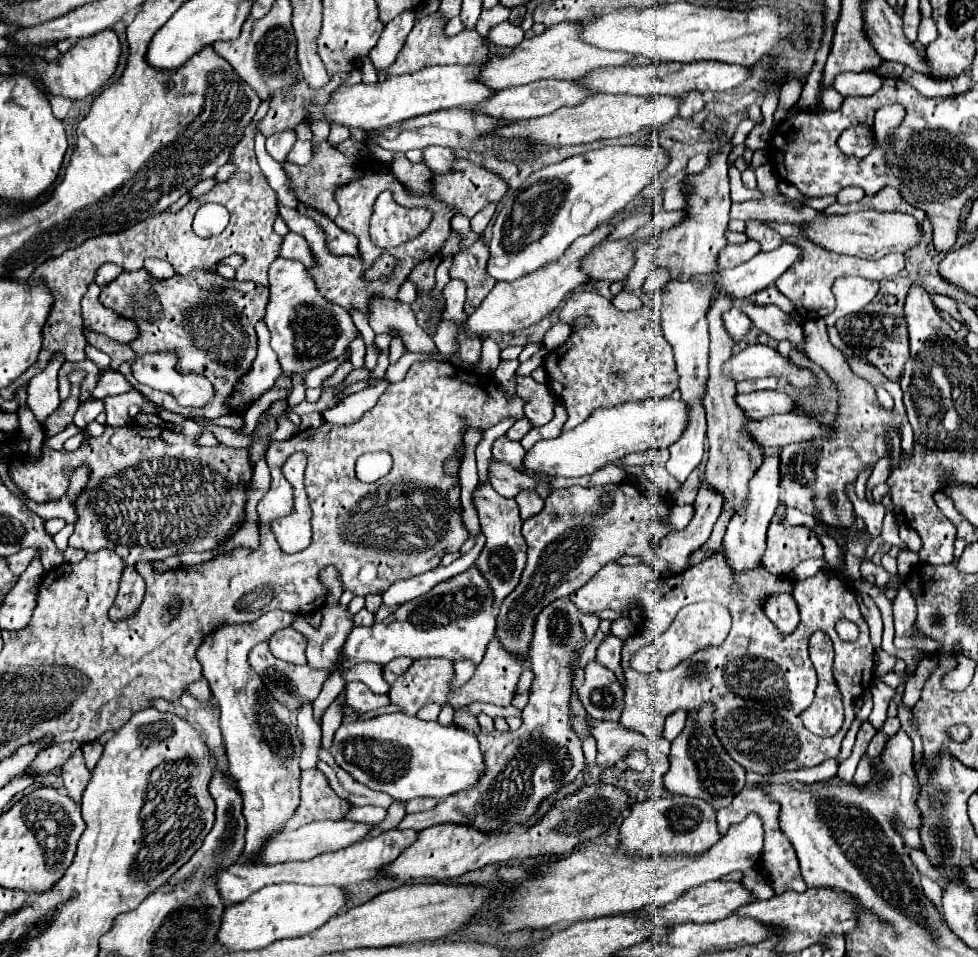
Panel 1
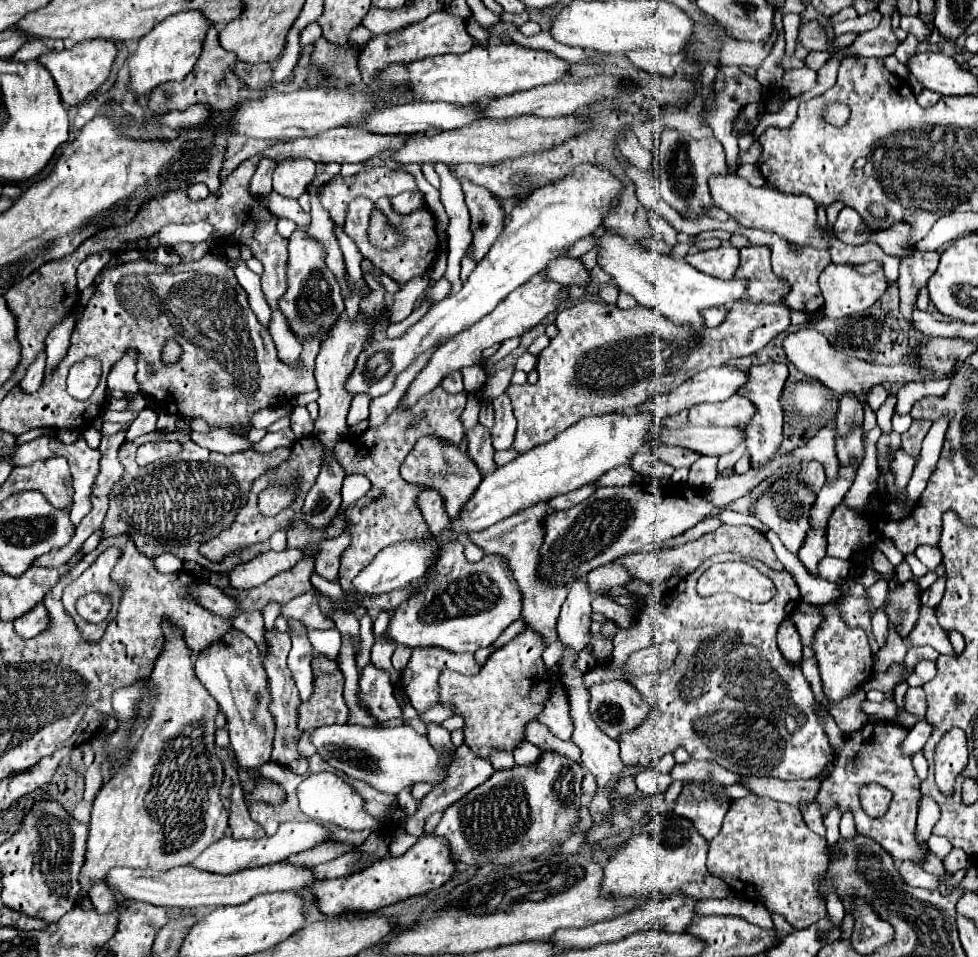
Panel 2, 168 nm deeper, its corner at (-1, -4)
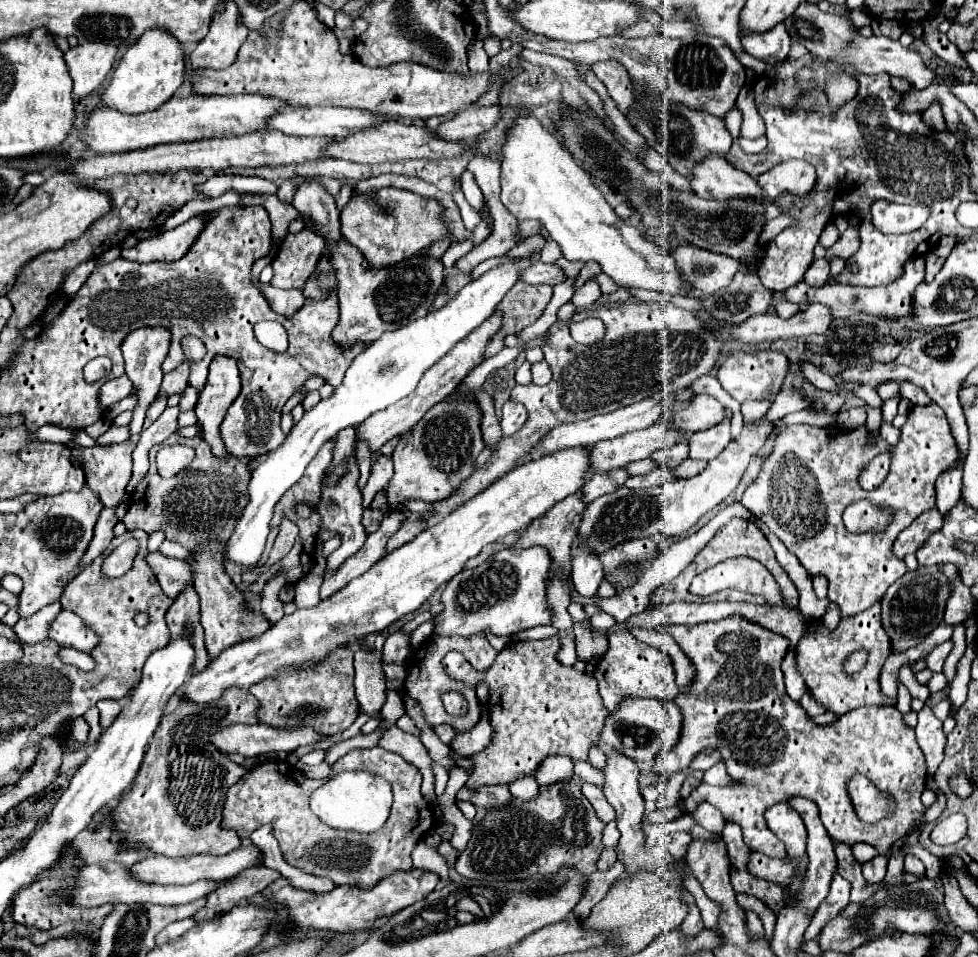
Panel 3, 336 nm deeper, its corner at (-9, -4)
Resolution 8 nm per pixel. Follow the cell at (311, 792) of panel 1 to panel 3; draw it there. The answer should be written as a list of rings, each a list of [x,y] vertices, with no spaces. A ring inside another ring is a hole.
[[[380,747],[354,749],[332,765],[331,775],[360,769],[384,777],[394,791],[390,817],[384,827],[374,833],[332,833],[332,829],[326,823],[318,821],[318,817],[308,807],[312,789],[320,787],[325,781],[306,777],[288,761],[260,763],[250,769],[238,783],[234,783],[226,793],[222,825],[234,829],[240,837],[248,837],[256,827],[270,823],[274,829],[274,837],[280,841],[284,859],[290,865],[306,873],[330,877],[334,885],[358,885],[370,889],[378,879],[386,877],[386,873],[396,873],[396,869],[412,869],[410,853],[414,845],[424,837],[424,833],[432,827],[432,811],[420,795],[420,771],[414,765],[406,763],[400,755],[388,753]]]

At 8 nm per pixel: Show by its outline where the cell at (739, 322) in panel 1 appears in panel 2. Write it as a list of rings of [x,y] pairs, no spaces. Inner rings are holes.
[[[722,305],[702,311],[702,319],[706,321],[706,327],[716,327],[724,317],[726,317],[726,307],[722,307]]]

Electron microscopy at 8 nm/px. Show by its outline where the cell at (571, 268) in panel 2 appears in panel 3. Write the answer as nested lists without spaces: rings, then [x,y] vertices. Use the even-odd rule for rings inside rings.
[[[536,261],[530,269],[526,269],[526,273],[522,273],[520,281],[526,281],[526,283],[546,283],[546,285],[558,285],[562,281],[566,281],[566,273],[558,267],[558,265],[548,265],[548,263],[542,263],[542,261]]]

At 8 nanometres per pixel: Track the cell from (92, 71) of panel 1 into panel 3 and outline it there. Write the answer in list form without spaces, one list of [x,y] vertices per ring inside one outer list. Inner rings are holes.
[[[94,41],[70,47],[64,53],[64,61],[74,81],[76,97],[88,97],[102,85],[102,81],[106,79],[106,75],[114,65],[116,53],[118,53],[116,45],[94,43]]]

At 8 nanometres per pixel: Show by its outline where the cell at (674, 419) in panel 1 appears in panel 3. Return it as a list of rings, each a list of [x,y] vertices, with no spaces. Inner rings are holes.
[[[590,445],[572,447],[518,465],[442,521],[388,553],[332,597],[320,601],[316,607],[296,609],[292,615],[284,615],[256,639],[228,647],[182,687],[182,695],[198,703],[214,701],[232,685],[246,689],[262,681],[262,677],[274,677],[282,667],[302,667],[306,661],[320,661],[330,651],[352,643],[356,637],[378,633],[406,613],[414,613],[436,589],[450,581],[454,573],[460,573],[464,563],[478,555],[484,545],[520,531],[554,503],[580,491],[590,477],[590,451]]]

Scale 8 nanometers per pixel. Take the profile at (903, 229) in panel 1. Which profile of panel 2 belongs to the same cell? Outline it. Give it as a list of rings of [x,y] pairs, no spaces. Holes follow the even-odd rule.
[[[726,173],[726,175],[714,175],[708,181],[712,201],[718,209],[726,211],[732,219],[736,219],[744,227],[752,229],[766,229],[772,233],[778,233],[786,241],[794,241],[800,245],[826,249],[830,247],[830,237],[834,235],[830,229],[820,229],[816,223],[816,203],[810,201],[806,195],[786,195],[770,187],[752,187],[746,179]]]

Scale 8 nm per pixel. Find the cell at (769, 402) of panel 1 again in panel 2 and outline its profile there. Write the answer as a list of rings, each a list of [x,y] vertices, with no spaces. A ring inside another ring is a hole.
[[[732,395],[720,403],[702,403],[688,411],[688,421],[702,427],[746,425],[754,415],[754,405],[740,395]]]

